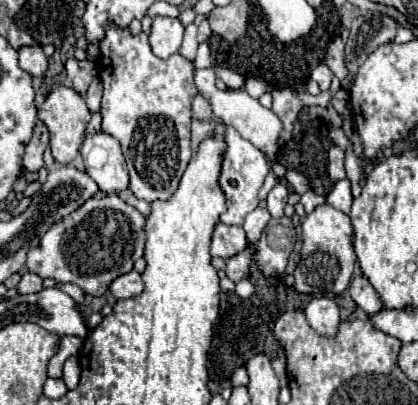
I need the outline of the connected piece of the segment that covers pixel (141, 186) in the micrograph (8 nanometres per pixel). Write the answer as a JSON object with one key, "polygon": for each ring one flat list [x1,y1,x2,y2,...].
{"polygon":[[113,25,99,45,101,57,97,69,103,79,101,129,119,139,123,147,133,195,147,203,167,201,177,191,181,175,191,159,191,105,197,95,193,63,179,53,169,59,159,59,151,51,145,33,131,35,129,29,113,29]]}

